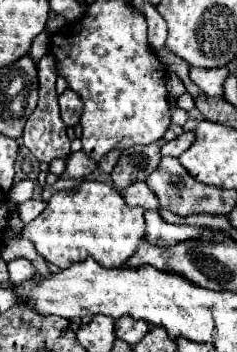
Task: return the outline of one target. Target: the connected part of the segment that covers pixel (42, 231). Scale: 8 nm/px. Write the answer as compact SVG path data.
M85 181L75 189L57 191L45 211L23 227L21 235L31 239L43 259L67 269L71 263L93 257L105 267L123 267L135 253L145 233L145 219L141 207L129 207L121 193L99 181Z

